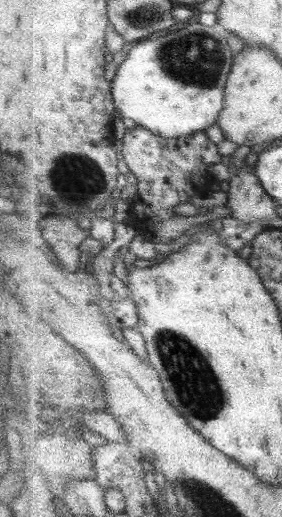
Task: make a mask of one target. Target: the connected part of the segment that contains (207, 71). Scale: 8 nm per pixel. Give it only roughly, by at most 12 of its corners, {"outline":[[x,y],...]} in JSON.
{"outline":[[196,21],[134,43],[118,115],[167,138],[219,121],[229,33]]}

